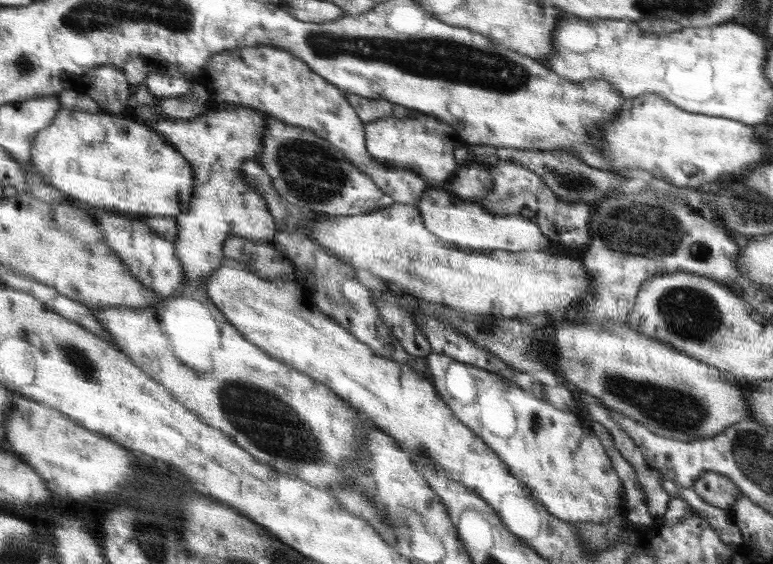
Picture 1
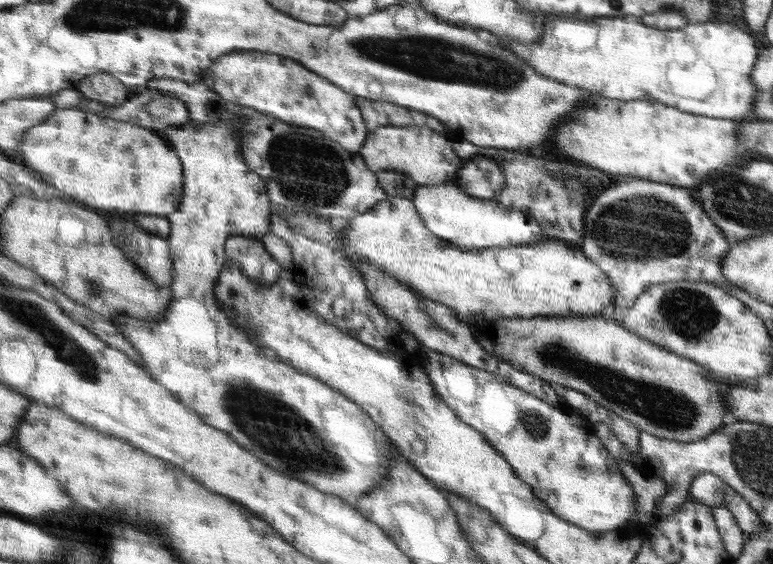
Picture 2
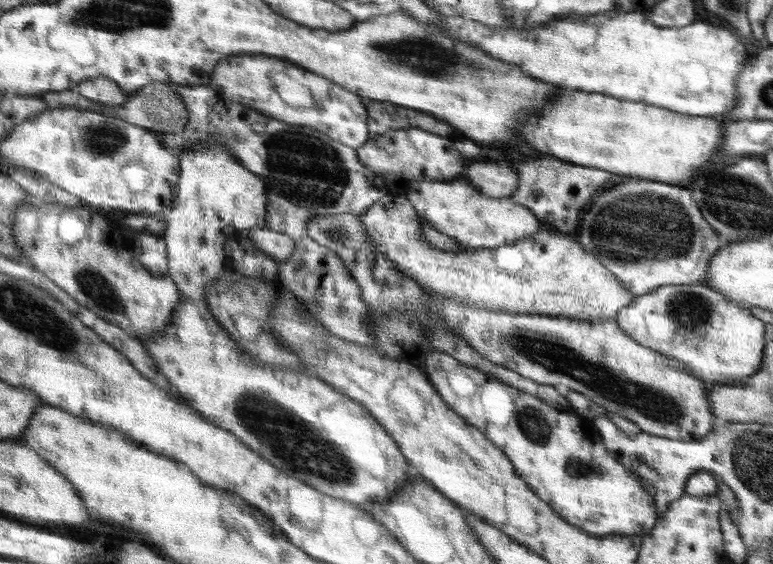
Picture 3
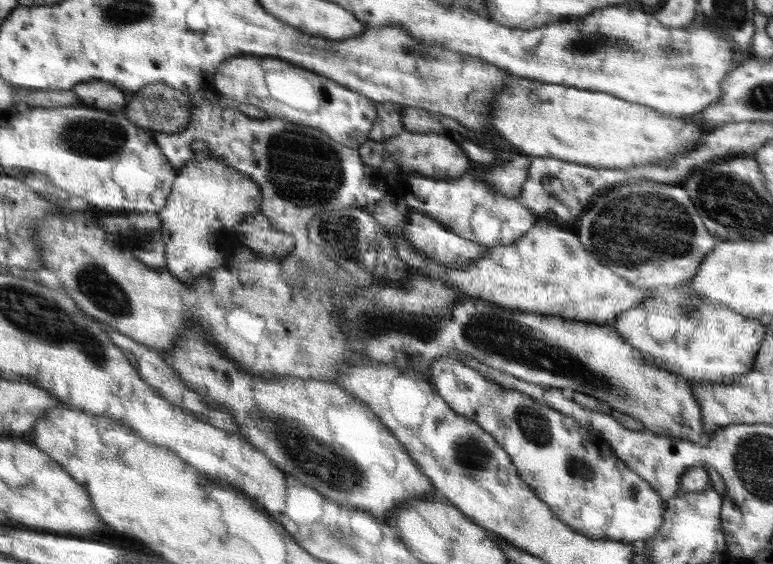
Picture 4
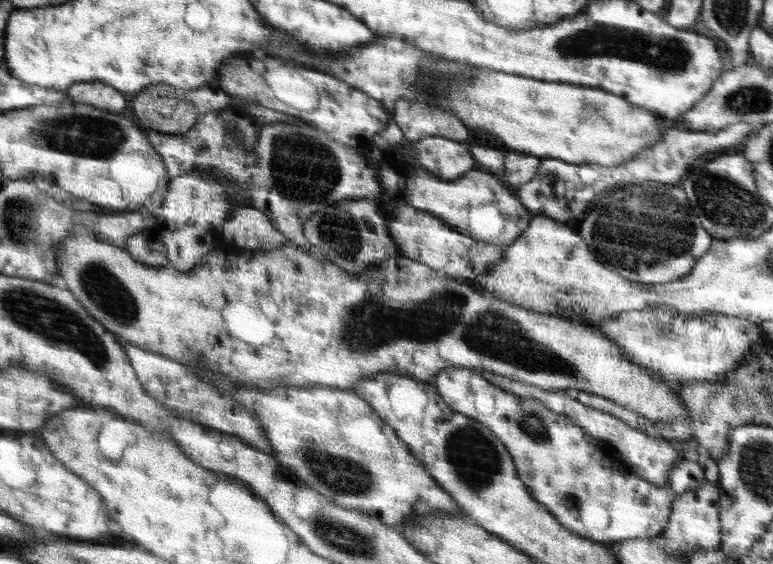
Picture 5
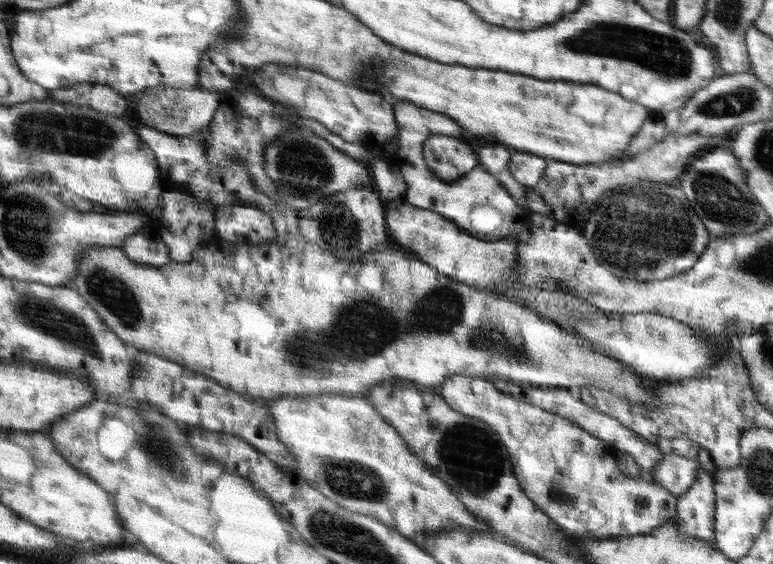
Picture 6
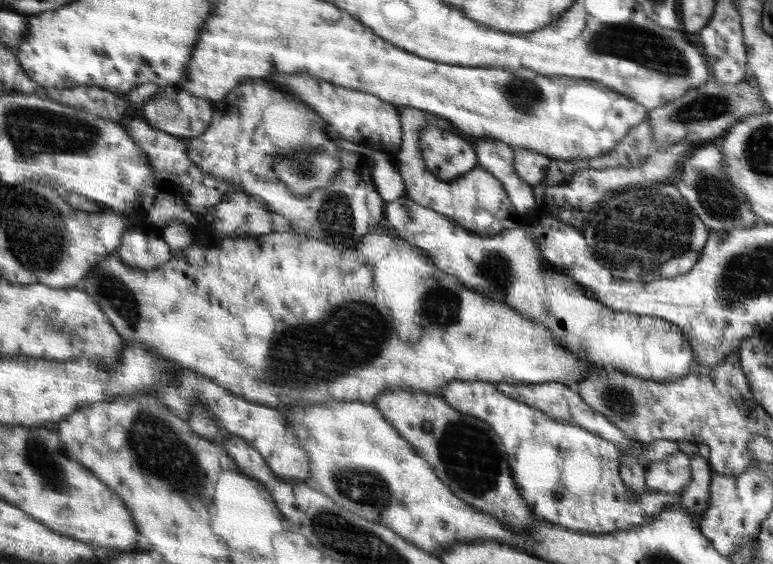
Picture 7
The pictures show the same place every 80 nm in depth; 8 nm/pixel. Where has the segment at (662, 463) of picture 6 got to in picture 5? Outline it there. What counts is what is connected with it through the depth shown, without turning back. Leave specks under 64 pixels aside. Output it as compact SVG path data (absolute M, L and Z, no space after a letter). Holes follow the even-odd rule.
M682 459L669 470L669 488L672 494L682 494L700 488L705 480L705 472L696 460Z

